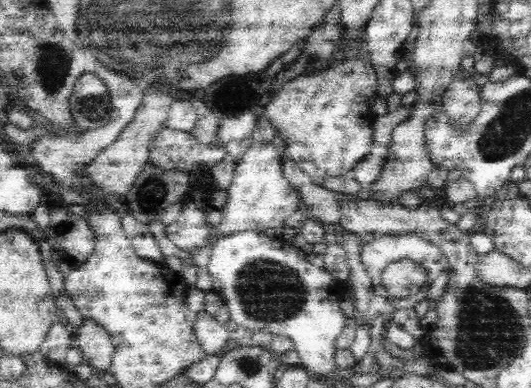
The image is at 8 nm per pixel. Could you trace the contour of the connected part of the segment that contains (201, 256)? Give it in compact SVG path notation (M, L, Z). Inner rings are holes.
M280 134L274 136L270 142L253 142L237 159L234 169L234 178L227 191L224 206L221 208L222 221L213 226L211 243L192 249L190 253L190 264L199 271L200 268L207 268L211 259L212 246L220 238L244 232L246 230L257 230L262 232L266 228L280 228L284 220L292 215L300 206L300 195L298 191L284 178L281 154L285 152L285 142Z

